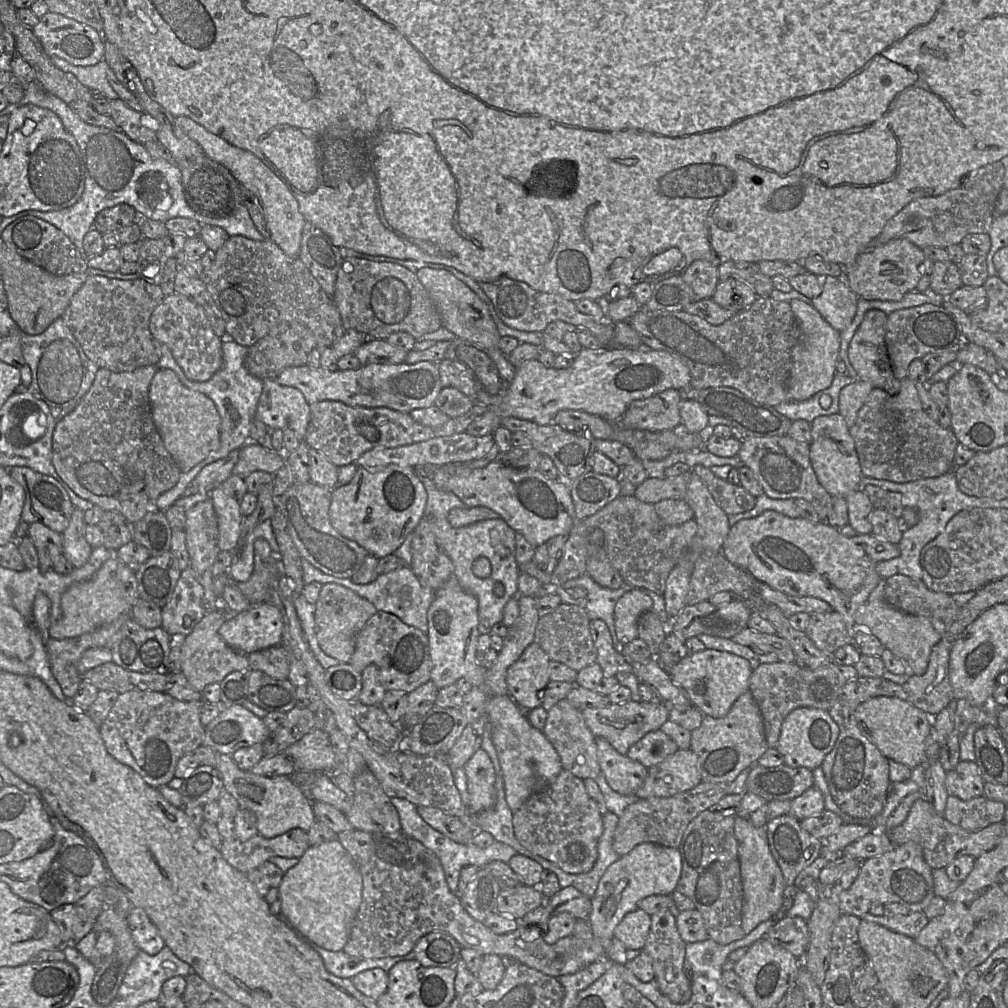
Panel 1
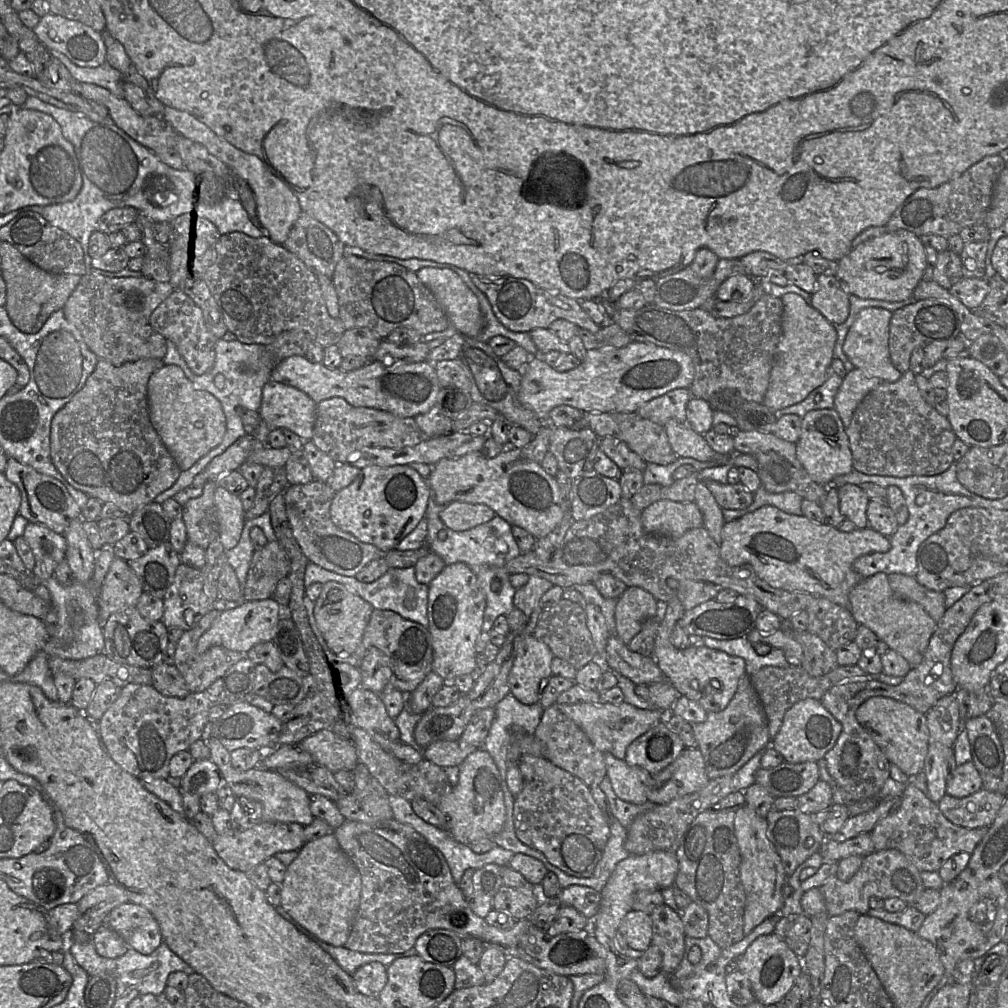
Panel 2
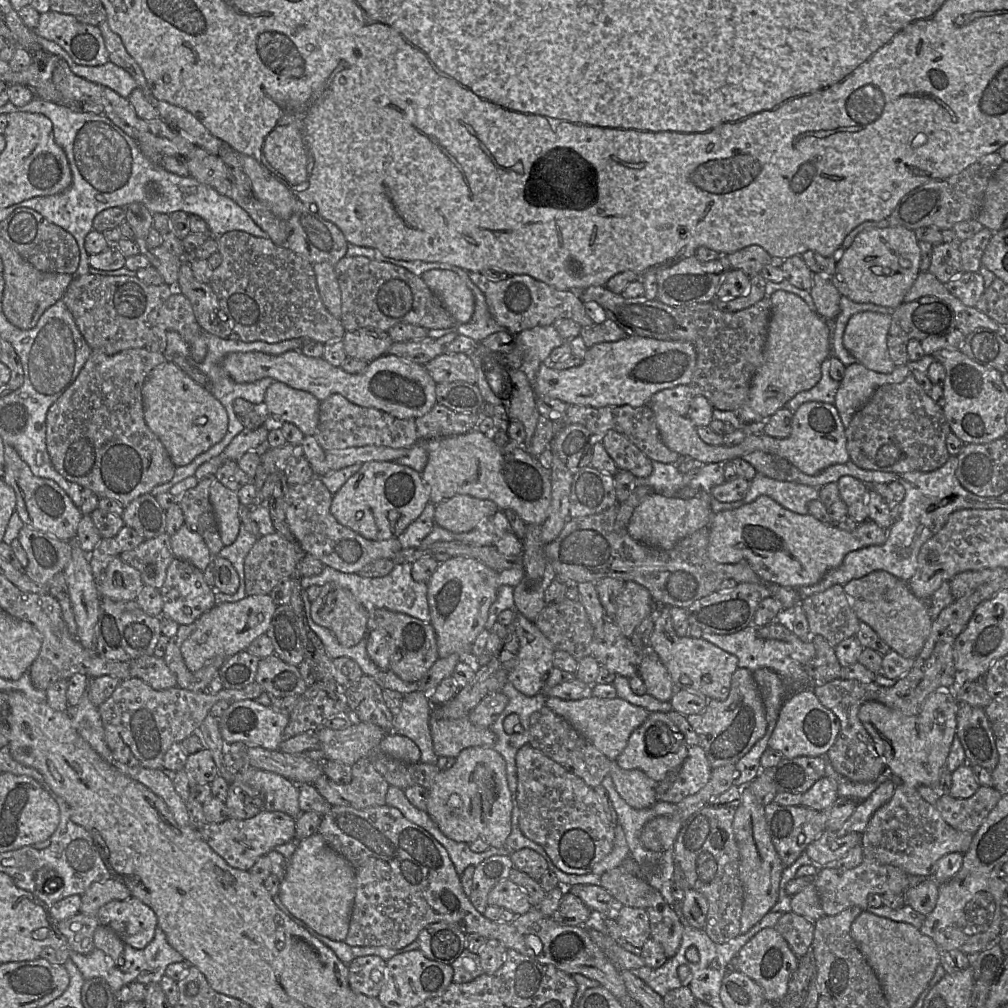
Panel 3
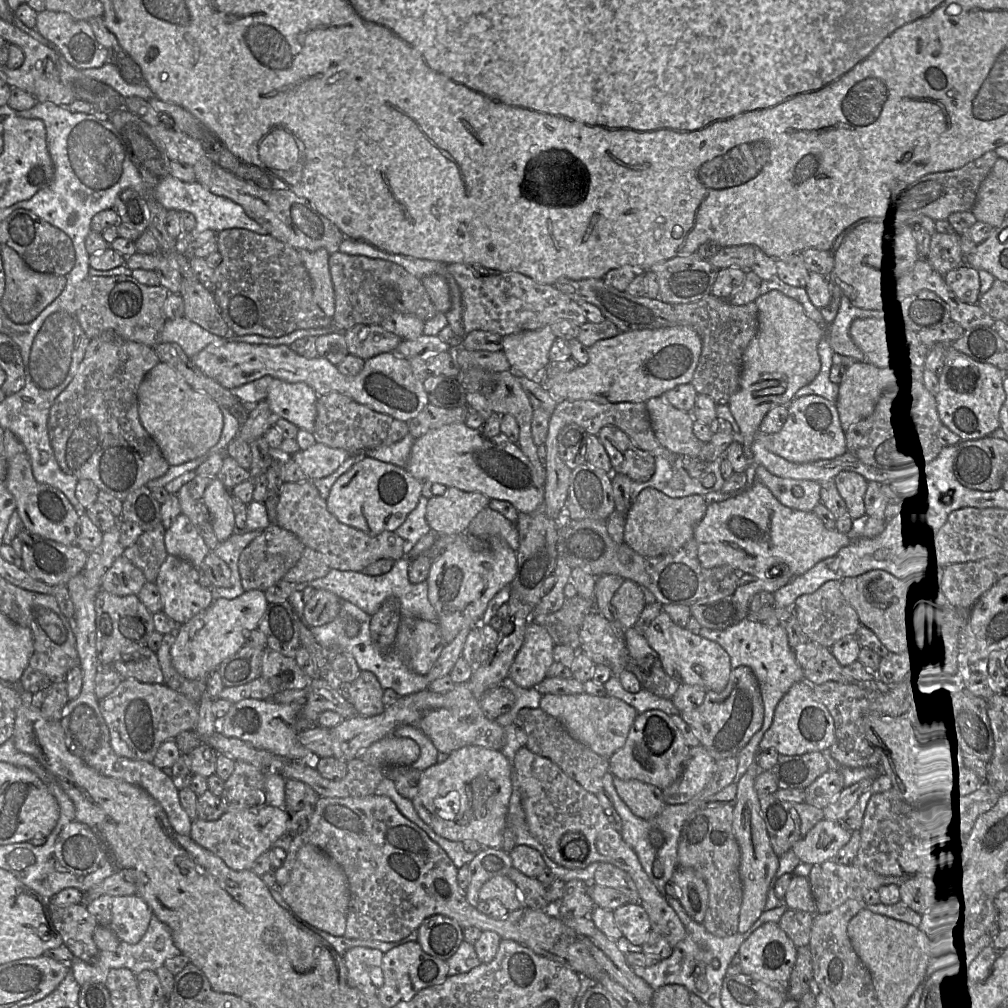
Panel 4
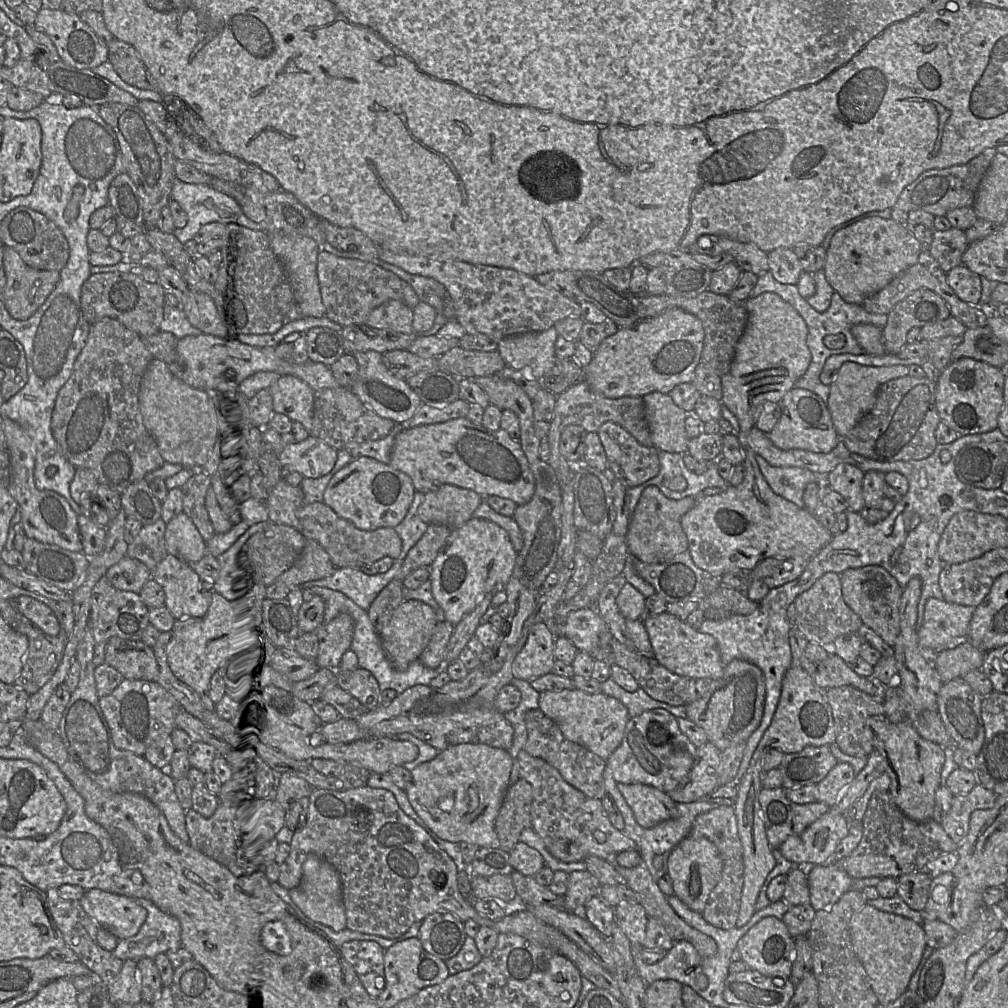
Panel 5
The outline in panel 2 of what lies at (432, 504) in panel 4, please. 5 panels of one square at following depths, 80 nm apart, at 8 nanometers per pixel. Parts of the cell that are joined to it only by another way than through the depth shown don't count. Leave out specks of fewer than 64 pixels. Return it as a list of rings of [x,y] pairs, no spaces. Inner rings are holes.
[[[452,501],[440,512],[442,522],[454,531],[469,530],[492,520],[496,515],[496,512],[486,504],[463,501]]]

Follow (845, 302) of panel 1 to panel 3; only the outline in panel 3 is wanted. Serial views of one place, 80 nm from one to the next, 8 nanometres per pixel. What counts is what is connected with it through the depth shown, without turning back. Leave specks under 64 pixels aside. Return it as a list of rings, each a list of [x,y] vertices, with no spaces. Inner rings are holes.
[[[814,273],[813,285],[810,290],[816,312],[825,320],[835,320],[840,313],[842,295],[834,286],[831,276]]]

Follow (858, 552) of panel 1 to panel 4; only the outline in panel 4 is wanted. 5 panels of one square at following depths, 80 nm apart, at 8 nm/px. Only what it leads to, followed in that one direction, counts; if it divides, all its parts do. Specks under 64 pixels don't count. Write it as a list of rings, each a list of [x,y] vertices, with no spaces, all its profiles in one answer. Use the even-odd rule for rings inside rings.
[[[756,481],[749,488],[726,500],[709,503],[702,520],[694,529],[693,538],[698,545],[698,559],[704,568],[730,566],[740,574],[752,574],[766,577],[766,573],[775,565],[787,565],[794,576],[807,572],[819,561],[835,555],[852,540],[864,537],[874,538],[885,529],[885,520],[866,517],[862,522],[853,520],[849,533],[843,534],[836,529],[828,529],[812,511],[794,510],[780,503],[771,491],[761,482]]]

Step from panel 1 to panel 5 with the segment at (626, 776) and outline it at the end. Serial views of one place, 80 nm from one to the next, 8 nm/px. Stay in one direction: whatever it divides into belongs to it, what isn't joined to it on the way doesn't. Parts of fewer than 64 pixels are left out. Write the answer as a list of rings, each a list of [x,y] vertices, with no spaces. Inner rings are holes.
[[[617,783],[617,788],[643,828],[651,828],[677,816],[676,802],[655,787]]]

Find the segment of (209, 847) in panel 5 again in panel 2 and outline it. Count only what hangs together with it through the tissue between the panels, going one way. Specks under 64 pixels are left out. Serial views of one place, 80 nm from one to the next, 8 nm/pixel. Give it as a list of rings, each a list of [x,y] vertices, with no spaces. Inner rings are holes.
[[[260,821],[243,831],[237,831],[230,827],[224,833],[217,834],[211,843],[218,856],[227,866],[247,873],[278,852],[298,852],[304,845],[303,828],[304,826],[294,822]]]

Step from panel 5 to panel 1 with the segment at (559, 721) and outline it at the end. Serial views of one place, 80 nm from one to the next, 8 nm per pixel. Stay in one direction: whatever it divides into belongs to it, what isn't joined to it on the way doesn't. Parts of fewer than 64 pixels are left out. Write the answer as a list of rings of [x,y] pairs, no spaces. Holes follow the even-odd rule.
[[[658,700],[648,703],[629,701],[623,704],[610,704],[604,708],[585,708],[581,710],[585,723],[595,737],[607,740],[620,754],[626,755],[629,748],[647,733],[660,730],[669,720],[670,709]]]

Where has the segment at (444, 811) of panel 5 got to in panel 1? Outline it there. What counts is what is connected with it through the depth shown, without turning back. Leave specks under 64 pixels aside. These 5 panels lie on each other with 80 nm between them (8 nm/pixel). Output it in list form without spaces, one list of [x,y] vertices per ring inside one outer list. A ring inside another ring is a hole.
[[[480,748],[464,766],[469,794],[468,810],[475,815],[495,805],[495,770],[489,755]]]

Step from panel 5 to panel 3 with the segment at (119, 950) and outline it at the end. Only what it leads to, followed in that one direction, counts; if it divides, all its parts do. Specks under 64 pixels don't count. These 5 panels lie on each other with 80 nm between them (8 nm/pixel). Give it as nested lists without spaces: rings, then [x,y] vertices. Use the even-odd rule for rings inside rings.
[[[159,927],[155,930],[153,940],[143,949],[124,944],[122,957],[126,965],[121,966],[121,970],[127,972],[133,967],[141,970],[144,976],[137,977],[134,982],[140,982],[145,986],[160,983],[169,964],[185,961],[168,943],[165,933]]]

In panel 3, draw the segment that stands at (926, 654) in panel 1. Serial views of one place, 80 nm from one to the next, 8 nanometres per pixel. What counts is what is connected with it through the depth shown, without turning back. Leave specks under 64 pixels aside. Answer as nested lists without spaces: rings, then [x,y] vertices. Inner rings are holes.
[[[882,570],[851,580],[843,587],[858,619],[869,625],[893,651],[909,659],[920,654],[934,620],[930,615],[929,600],[918,598],[907,582]]]

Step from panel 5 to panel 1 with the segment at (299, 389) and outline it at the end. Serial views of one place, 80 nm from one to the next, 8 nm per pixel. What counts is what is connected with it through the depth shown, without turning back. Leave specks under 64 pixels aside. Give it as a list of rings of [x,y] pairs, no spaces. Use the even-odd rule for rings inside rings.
[[[263,379],[255,418],[272,430],[291,429],[304,440],[310,421],[310,405],[297,388]]]

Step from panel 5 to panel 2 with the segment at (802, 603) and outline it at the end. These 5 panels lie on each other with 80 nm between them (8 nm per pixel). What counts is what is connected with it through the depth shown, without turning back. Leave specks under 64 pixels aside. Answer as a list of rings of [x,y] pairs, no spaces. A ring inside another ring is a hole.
[[[816,597],[806,612],[806,631],[819,636],[832,650],[836,651],[855,640],[859,624],[849,608],[835,604],[825,597]]]

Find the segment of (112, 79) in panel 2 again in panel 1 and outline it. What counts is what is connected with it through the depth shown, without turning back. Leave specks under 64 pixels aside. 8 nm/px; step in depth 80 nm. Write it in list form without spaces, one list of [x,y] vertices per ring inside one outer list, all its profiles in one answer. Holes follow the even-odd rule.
[[[51,56],[50,59],[57,68],[72,73],[82,85],[89,88],[95,95],[107,100],[118,98],[108,81],[107,73],[110,67],[104,58],[90,66],[76,66],[57,56]]]

